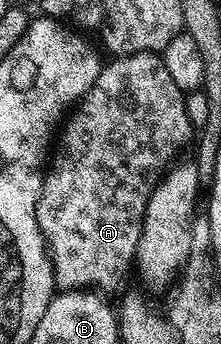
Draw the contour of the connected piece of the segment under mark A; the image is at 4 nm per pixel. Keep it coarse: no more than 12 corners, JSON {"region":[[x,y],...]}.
{"region":[[160,53],[64,119],[37,223],[62,291],[120,291],[192,143]]}

